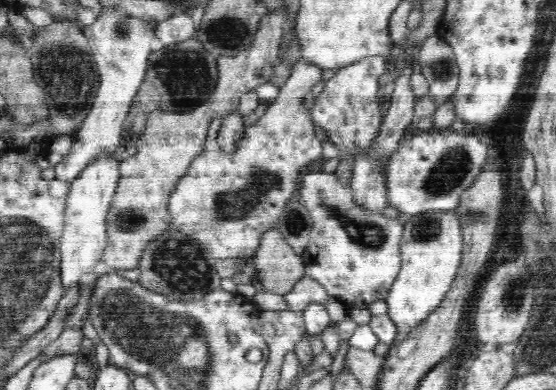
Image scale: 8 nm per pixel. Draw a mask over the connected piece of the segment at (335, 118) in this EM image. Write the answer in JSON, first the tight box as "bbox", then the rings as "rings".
{"bbox":[310,56,386,166],"rings":[[[384,56],[368,57],[337,69],[334,76],[325,83],[310,110],[315,125],[325,132],[327,142],[340,152],[340,161],[352,155],[352,163],[356,166],[360,159],[372,157],[377,149],[386,119],[382,113],[382,87],[378,84],[380,75],[385,73],[385,59]]]}

